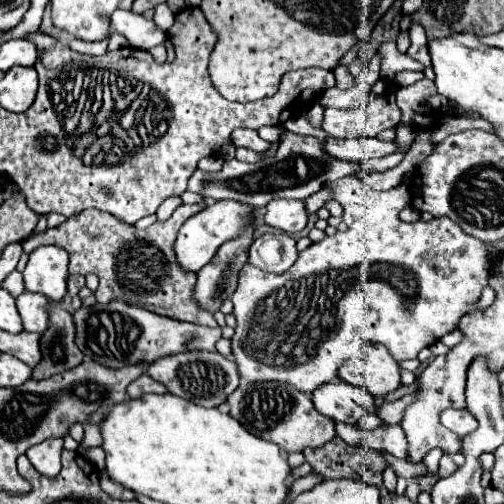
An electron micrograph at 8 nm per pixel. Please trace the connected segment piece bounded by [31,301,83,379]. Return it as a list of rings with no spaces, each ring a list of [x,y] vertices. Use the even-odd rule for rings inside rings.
[[[51,301],[49,305],[49,327],[41,335],[41,361],[33,369],[33,379],[47,379],[83,361],[83,353],[75,345],[73,315],[63,303],[65,301]]]

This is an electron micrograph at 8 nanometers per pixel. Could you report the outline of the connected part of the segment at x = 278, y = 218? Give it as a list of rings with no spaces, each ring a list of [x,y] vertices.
[[[271,201],[263,221],[285,233],[295,233],[307,225],[307,211],[303,201]]]

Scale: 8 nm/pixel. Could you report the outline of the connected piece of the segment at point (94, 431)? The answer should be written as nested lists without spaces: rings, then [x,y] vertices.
[[[85,425],[85,437],[81,441],[83,447],[95,447],[101,445],[101,437],[99,437],[99,427],[97,425]]]

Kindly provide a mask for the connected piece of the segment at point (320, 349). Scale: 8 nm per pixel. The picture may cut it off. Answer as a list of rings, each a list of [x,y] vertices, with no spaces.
[[[347,175],[347,177],[341,177],[333,183],[333,197],[335,199],[367,199],[367,223],[361,223],[357,221],[355,227],[349,229],[349,217],[345,213],[345,203],[341,201],[339,203],[343,207],[342,218],[347,225],[347,229],[341,229],[333,235],[333,237],[325,237],[321,239],[319,243],[313,243],[309,245],[305,251],[299,253],[299,259],[295,261],[295,265],[281,273],[281,275],[275,275],[275,273],[265,273],[253,265],[243,265],[243,269],[239,271],[239,279],[237,279],[237,289],[231,297],[233,305],[235,305],[235,317],[237,317],[237,327],[235,327],[235,335],[231,339],[231,347],[233,347],[233,357],[235,357],[235,365],[237,365],[237,371],[241,375],[241,379],[245,381],[281,381],[281,383],[289,383],[293,387],[297,387],[299,391],[303,393],[311,393],[315,387],[327,383],[327,381],[337,381],[337,369],[341,365],[341,361],[345,359],[345,345],[348,343],[348,349],[346,352],[347,359],[351,357],[357,357],[361,353],[363,344],[372,342],[364,342],[363,337],[367,335],[369,341],[375,341],[375,345],[385,345],[389,349],[389,353],[395,357],[395,361],[405,361],[405,359],[415,359],[417,353],[423,349],[423,347],[429,347],[433,345],[435,341],[439,341],[445,333],[453,331],[457,325],[459,325],[459,319],[461,315],[469,313],[473,309],[473,303],[477,303],[477,299],[481,297],[481,291],[483,287],[488,285],[489,277],[489,258],[487,255],[487,247],[489,243],[483,243],[471,235],[467,235],[455,221],[451,221],[449,217],[435,217],[433,221],[415,221],[415,223],[403,223],[399,219],[399,211],[407,205],[407,187],[405,185],[399,185],[395,189],[389,189],[389,191],[375,191],[375,189],[369,189],[359,177],[355,175]]]

